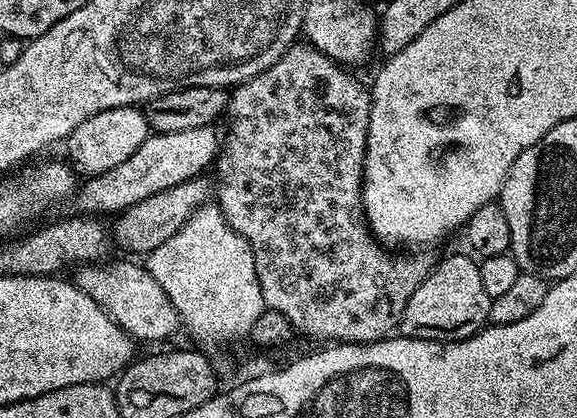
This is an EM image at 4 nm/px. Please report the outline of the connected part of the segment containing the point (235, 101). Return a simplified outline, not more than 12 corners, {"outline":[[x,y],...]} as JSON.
{"outline":[[298,41],[229,92],[216,202],[295,332],[378,343],[435,256],[362,210],[370,92]]}

